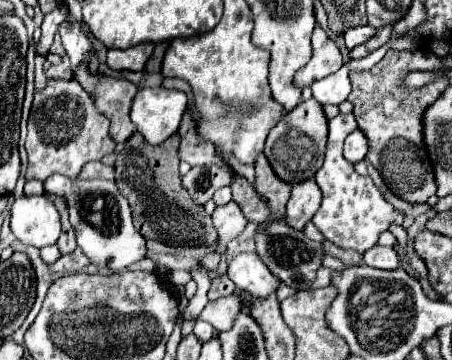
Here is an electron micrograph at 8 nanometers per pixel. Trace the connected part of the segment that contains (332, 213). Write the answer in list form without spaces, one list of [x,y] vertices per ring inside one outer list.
[[[340,114],[328,122],[328,146],[322,168],[316,172],[316,182],[322,190],[322,206],[314,214],[312,222],[314,226],[336,246],[346,250],[356,250],[358,254],[364,254],[364,250],[370,250],[382,232],[386,232],[390,226],[402,224],[402,214],[388,204],[380,190],[374,186],[370,176],[360,176],[354,166],[342,156],[342,144],[344,138],[356,130],[356,120],[352,114]]]

